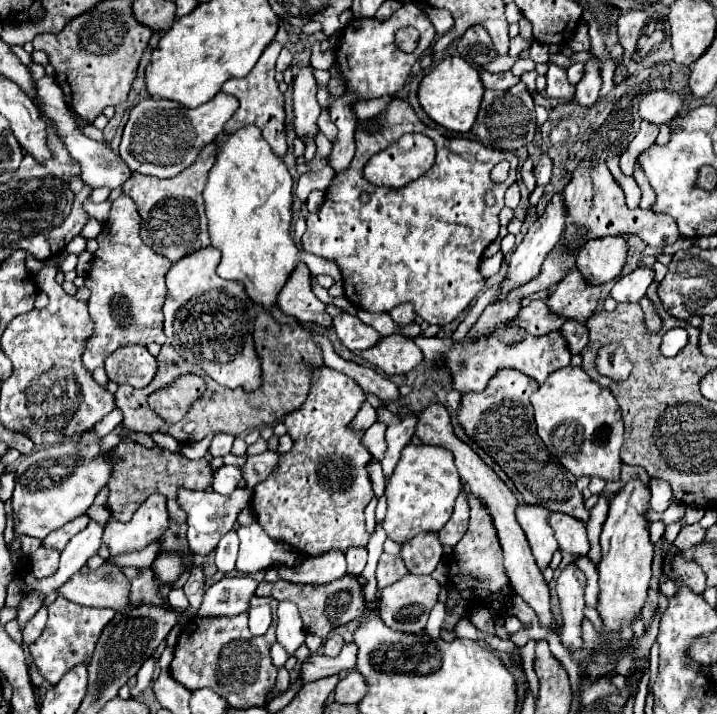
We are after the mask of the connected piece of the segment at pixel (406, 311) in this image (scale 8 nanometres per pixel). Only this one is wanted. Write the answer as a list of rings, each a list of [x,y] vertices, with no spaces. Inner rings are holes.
[[[403,303],[397,306],[397,309],[393,309],[389,315],[393,317],[393,321],[399,326],[405,326],[415,319],[415,312],[412,310],[413,305],[411,303]]]

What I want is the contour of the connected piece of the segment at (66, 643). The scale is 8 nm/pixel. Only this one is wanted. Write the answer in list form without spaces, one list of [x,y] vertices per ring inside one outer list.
[[[57,597],[47,609],[49,609],[49,619],[47,619],[45,631],[33,645],[29,645],[29,651],[31,651],[37,667],[39,667],[39,673],[49,683],[55,685],[75,665],[81,665],[81,663],[89,665],[91,663],[99,633],[115,617],[115,611],[113,609],[81,607],[81,605],[75,605],[63,597]]]

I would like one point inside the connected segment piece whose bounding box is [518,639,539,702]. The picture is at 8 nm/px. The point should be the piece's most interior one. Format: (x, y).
(527, 652)

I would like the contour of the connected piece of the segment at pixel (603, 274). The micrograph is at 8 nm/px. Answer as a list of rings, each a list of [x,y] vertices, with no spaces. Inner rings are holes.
[[[603,237],[603,239],[591,239],[579,249],[579,257],[575,267],[579,269],[581,277],[589,285],[603,285],[611,279],[615,279],[627,257],[627,243],[623,237]]]

